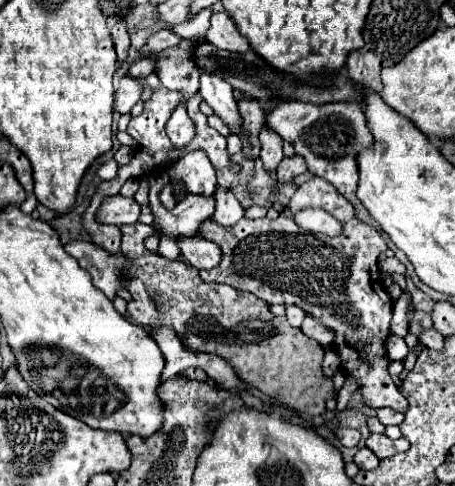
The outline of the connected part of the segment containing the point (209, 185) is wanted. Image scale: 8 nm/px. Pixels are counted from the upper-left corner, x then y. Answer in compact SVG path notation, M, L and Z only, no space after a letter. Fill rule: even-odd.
M188 152L170 174L170 180L180 182L188 194L212 196L216 190L216 170L204 152Z

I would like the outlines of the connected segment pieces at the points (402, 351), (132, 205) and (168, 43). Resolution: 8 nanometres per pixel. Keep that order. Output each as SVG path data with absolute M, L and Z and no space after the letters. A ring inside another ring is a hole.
M391 334L387 346L387 352L391 361L404 362L408 356L409 349L403 338Z
M116 194L104 198L104 202L96 212L96 222L124 226L124 224L134 224L138 216L140 216L138 202L134 198L124 198L122 194Z
M158 30L154 32L146 44L140 48L140 56L156 56L160 50L164 48L172 48L180 42L180 38L176 34L172 34L170 30Z

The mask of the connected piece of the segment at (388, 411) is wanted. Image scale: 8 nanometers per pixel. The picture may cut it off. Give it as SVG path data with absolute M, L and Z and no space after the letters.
M380 408L380 410L376 412L376 418L378 418L384 426L390 426L390 424L402 424L404 414L400 414L400 412L392 410L392 408Z

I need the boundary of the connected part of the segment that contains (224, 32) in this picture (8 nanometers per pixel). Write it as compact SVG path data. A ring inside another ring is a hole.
M216 12L210 18L210 28L206 32L206 40L212 42L218 50L228 50L228 52L246 52L250 50L248 40L238 32L236 24L226 12Z

